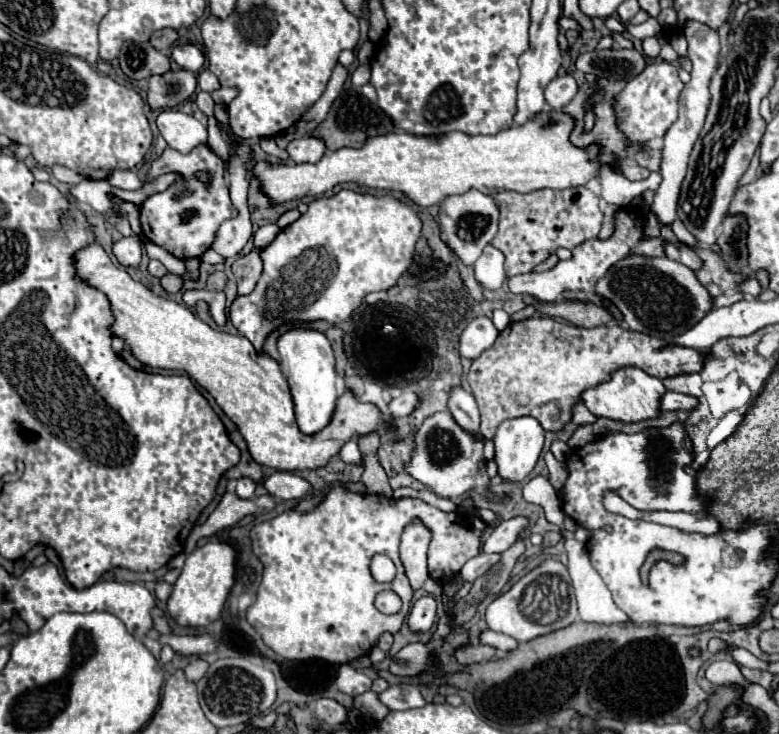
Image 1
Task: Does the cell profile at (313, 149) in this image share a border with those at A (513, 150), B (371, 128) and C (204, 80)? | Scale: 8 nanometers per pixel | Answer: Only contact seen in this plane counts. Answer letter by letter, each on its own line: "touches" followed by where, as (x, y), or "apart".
A: touches (308, 162)
B: touches (319, 141)
C: apart

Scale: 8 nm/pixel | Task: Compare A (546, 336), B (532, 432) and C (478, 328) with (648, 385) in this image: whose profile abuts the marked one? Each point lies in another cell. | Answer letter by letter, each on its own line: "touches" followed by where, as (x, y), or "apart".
A: touches (614, 370)
B: apart
C: apart

